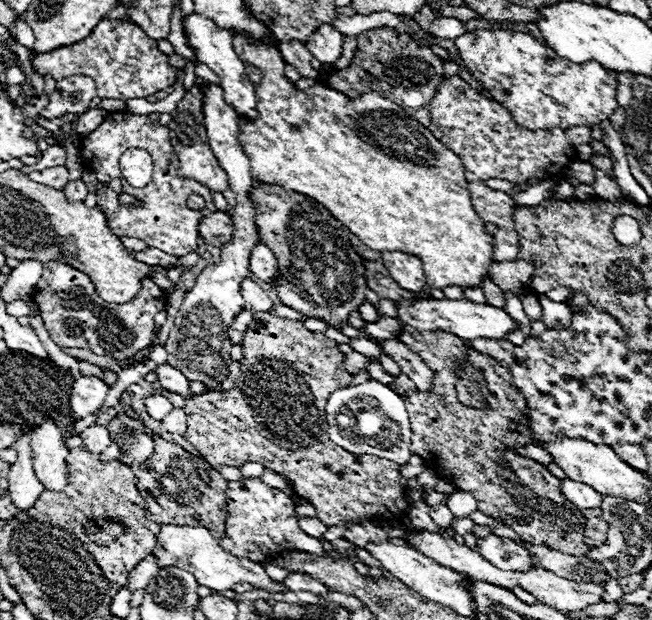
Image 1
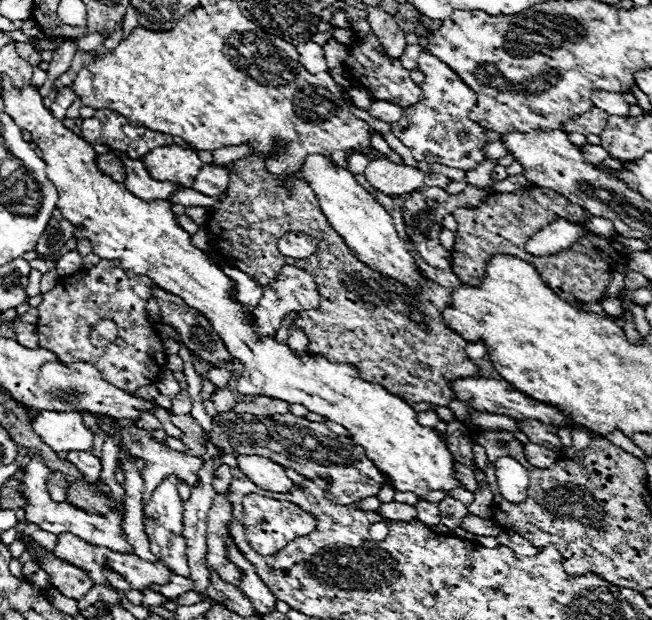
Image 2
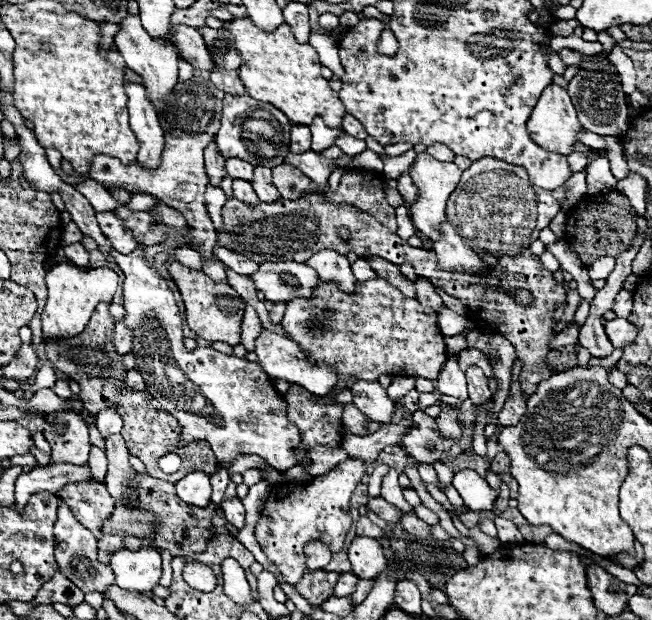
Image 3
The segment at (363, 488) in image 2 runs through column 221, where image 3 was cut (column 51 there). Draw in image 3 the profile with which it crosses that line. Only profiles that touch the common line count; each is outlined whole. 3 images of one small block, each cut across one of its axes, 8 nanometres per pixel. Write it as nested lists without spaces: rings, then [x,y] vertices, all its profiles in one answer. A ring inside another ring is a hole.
[[[60,410],[54,414],[56,416],[44,426],[44,436],[51,447],[51,464],[86,464],[92,446],[86,422],[72,410]]]

